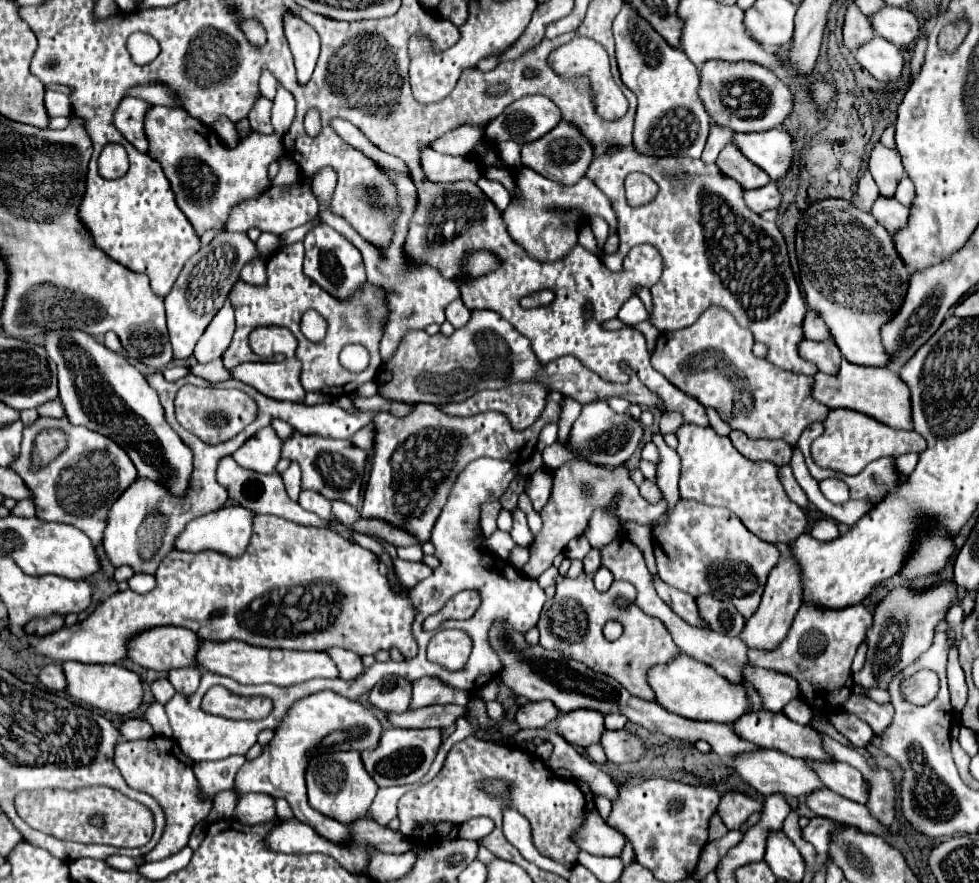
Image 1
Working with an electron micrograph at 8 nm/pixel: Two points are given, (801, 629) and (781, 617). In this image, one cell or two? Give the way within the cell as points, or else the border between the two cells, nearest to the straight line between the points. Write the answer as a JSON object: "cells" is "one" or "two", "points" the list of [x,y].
{"cells":"two","points":[[748,648],[763,651],[777,648],[778,644],[781,644],[782,640],[786,639],[790,626],[793,624],[794,618],[804,602]]}

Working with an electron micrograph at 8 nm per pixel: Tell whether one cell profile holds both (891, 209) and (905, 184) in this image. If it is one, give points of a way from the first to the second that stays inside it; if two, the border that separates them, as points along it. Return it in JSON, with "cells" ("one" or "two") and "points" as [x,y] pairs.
{"cells":"two","points":[[894,197],[896,200],[898,200],[898,202],[900,202],[900,204],[906,205],[910,209]]}

